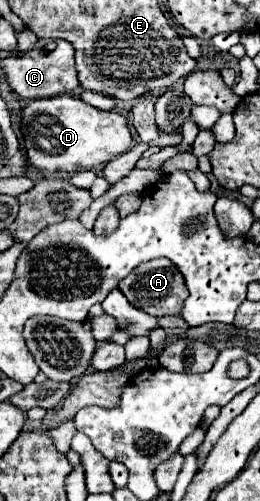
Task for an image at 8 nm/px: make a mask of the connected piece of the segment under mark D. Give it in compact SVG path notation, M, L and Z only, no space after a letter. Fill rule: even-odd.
M72 94L32 100L22 108L22 138L32 166L48 172L80 172L108 164L132 146L128 122L118 112L98 110Z

